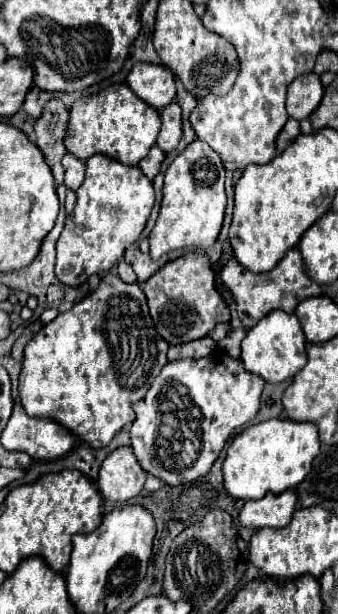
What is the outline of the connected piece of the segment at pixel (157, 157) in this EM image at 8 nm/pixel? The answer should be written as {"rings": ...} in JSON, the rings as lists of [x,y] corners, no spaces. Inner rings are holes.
{"rings":[[[155,145],[155,147],[149,151],[149,155],[147,155],[145,159],[141,159],[139,167],[141,167],[141,169],[143,169],[143,173],[153,181],[153,179],[155,179],[155,175],[159,173],[159,167],[161,167],[163,159],[165,159],[165,153]]]}

